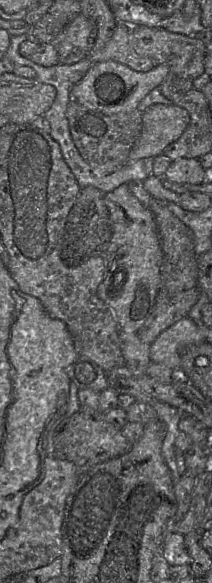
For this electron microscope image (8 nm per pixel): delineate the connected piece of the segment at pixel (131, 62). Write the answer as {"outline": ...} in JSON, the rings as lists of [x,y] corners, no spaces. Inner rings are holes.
{"outline":[[[118,22],[111,39],[105,47],[94,53],[91,49],[88,58],[92,61],[92,65],[110,60],[126,65],[137,72],[152,70],[155,63],[150,58],[137,55],[131,46],[132,28],[125,23]]]}

